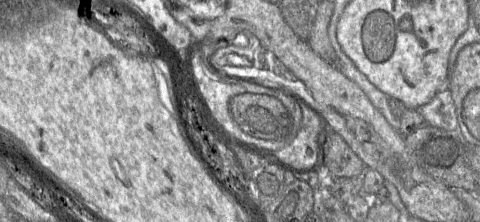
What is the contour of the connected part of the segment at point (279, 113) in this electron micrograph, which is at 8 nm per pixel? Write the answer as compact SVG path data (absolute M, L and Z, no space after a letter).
M241 93L230 99L229 110L236 124L252 137L278 142L291 142L297 134L293 133L291 114L275 97L263 94Z

